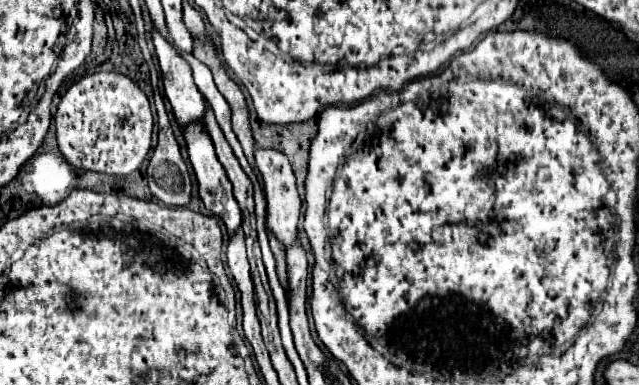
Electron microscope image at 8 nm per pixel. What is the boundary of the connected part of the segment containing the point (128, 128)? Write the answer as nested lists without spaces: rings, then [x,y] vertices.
[[[95,72],[69,86],[55,114],[59,150],[79,170],[125,176],[139,170],[151,148],[153,116],[141,88],[119,72]]]

